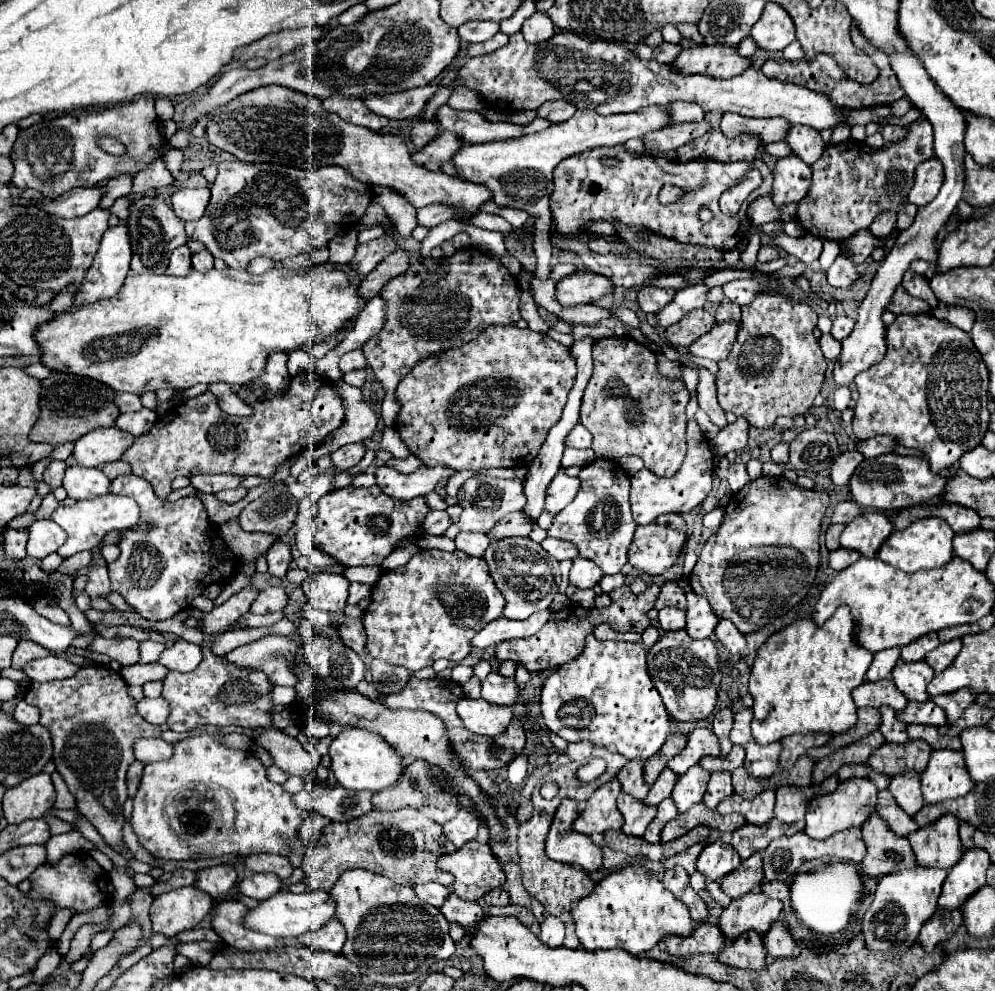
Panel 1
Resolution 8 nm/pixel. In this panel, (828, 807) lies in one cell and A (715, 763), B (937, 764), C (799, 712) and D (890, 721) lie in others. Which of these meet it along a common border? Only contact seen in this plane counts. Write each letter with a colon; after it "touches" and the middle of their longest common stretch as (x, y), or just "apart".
A: apart
B: apart
C: apart
D: apart

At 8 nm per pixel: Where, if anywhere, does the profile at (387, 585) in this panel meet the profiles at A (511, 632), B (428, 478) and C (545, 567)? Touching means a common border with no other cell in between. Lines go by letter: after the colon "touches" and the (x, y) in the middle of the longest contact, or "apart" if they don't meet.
A: touches (481, 629)
B: apart
C: touches (495, 584)

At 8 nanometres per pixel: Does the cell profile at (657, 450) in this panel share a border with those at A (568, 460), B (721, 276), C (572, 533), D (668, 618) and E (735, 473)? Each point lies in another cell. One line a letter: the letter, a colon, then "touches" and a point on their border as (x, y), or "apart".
A: touches (593, 452)
B: apart
C: touches (607, 458)
D: apart
E: apart

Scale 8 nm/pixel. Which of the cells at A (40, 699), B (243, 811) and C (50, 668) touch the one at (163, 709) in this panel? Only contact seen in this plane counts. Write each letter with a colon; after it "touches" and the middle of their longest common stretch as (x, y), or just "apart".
A: touches (143, 717)
B: apart
C: apart

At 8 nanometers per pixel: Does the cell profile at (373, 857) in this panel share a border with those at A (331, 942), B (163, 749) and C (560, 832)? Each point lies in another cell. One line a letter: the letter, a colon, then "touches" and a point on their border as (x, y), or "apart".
A: apart
B: apart
C: apart

